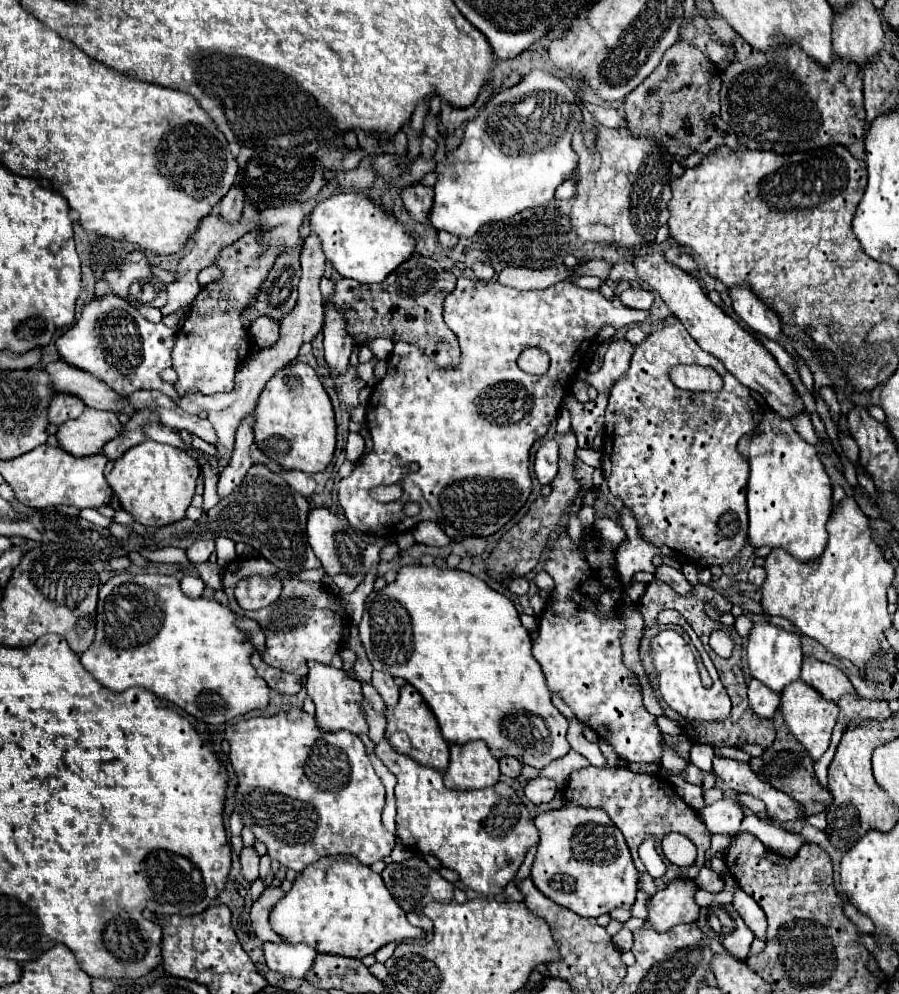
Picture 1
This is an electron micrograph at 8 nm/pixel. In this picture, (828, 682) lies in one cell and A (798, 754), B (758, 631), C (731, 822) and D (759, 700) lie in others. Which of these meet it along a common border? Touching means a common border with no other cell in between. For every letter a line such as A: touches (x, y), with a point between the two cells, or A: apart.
A: apart
B: touches (801, 666)
C: apart
D: apart

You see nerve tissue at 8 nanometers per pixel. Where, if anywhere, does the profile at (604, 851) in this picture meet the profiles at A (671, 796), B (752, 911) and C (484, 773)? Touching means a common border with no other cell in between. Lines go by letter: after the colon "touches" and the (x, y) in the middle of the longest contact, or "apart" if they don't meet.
A: touches (620, 832)
B: apart
C: apart

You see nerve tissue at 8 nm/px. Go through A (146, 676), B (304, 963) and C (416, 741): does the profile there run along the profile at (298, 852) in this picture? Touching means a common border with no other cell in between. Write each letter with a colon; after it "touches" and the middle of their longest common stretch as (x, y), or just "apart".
A: touches (238, 718)
B: apart
C: apart

